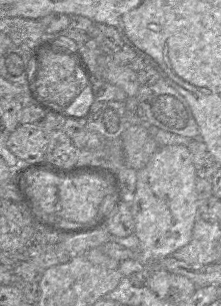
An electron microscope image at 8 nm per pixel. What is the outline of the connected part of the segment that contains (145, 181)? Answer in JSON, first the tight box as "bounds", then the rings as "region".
{"bounds":[128,146,199,267],"region":[[[160,146],[147,165],[137,171],[136,190],[128,201],[134,219],[134,234],[139,239],[140,262],[144,267],[186,246],[199,216],[196,170],[188,146]]]}

